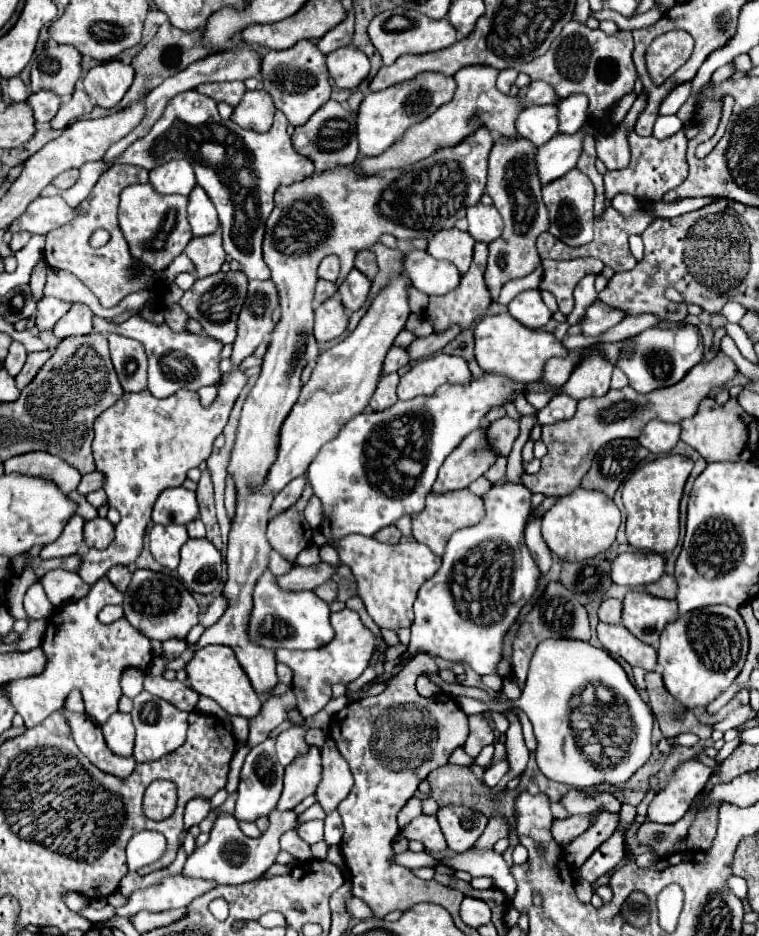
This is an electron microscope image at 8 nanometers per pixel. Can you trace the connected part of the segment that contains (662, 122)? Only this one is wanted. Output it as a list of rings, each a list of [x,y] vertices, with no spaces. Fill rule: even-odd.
[[[675,114],[673,116],[659,116],[655,122],[655,128],[653,128],[653,136],[657,140],[665,140],[665,138],[677,134],[681,128],[683,128],[683,124]]]

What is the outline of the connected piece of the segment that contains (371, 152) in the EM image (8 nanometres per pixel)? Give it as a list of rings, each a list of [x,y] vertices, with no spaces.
[[[423,72],[411,82],[403,82],[399,86],[391,86],[383,92],[369,92],[361,102],[357,114],[357,138],[359,138],[359,152],[363,156],[377,156],[385,152],[389,146],[399,142],[403,132],[429,118],[437,108],[447,104],[453,98],[455,80],[451,76],[439,72]]]

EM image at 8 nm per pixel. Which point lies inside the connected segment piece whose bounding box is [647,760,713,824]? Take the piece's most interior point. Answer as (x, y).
(670, 805)

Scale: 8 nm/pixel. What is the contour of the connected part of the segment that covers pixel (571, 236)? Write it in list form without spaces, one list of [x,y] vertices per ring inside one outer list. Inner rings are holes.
[[[577,168],[567,172],[559,182],[551,182],[551,186],[543,188],[543,202],[549,210],[549,232],[569,246],[589,244],[593,238],[593,184],[591,180]]]

